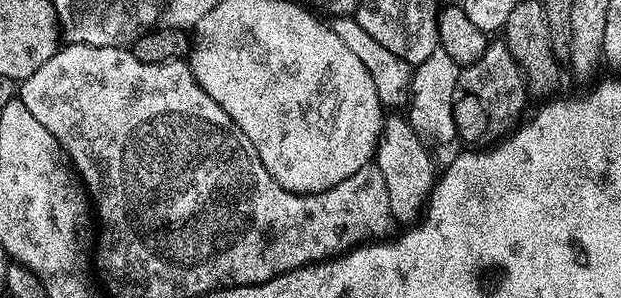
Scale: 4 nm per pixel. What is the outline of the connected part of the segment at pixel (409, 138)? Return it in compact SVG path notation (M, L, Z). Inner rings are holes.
M391 114L384 119L383 132L379 136L379 144L375 147L373 163L381 170L381 178L385 178L391 215L396 221L414 221L422 213L431 192L435 189L437 167L435 168L434 162L431 161L423 142L424 137L415 131L406 115Z

